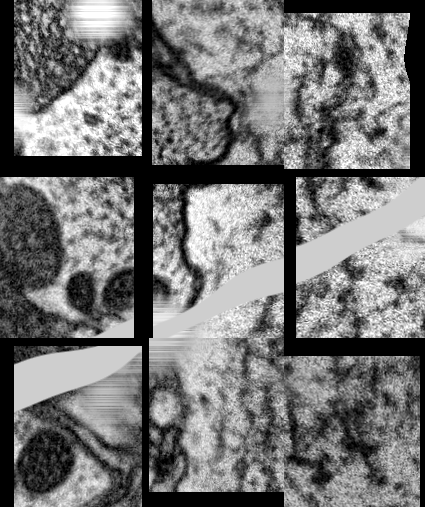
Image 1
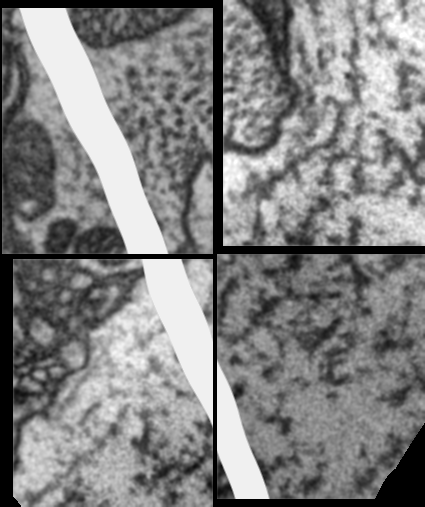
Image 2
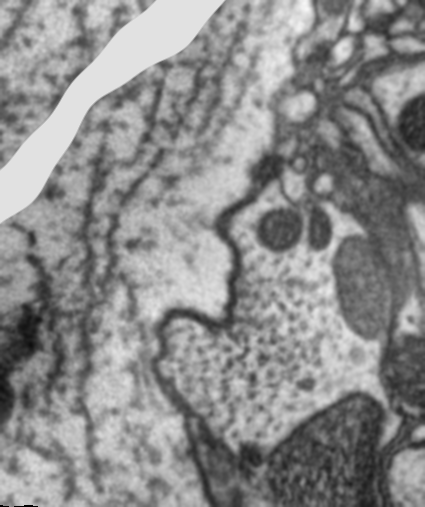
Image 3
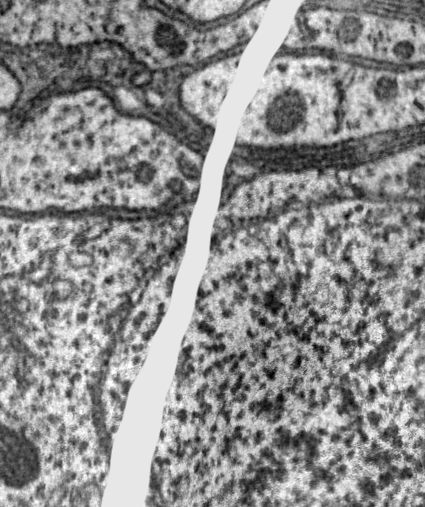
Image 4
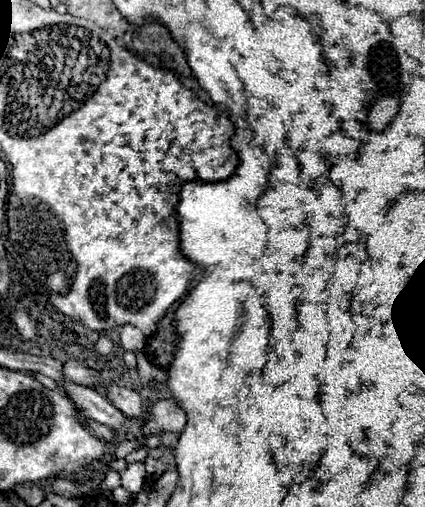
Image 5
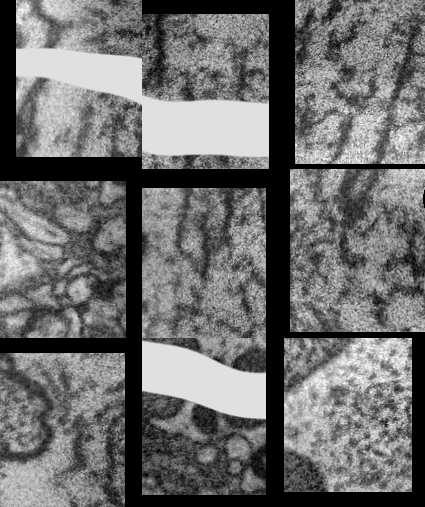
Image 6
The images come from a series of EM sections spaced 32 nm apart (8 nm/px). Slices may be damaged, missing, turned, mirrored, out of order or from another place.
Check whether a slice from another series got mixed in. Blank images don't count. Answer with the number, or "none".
4

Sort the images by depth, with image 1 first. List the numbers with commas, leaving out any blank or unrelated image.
1, 3, 6, 5, 2

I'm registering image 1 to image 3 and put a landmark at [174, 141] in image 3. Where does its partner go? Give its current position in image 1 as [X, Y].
[268, 338]

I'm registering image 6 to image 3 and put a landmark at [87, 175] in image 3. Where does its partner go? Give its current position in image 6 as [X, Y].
[169, 69]

